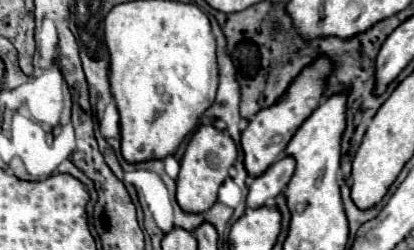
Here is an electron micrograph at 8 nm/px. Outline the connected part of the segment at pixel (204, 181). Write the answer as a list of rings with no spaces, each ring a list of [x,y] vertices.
[[[211,122],[197,128],[191,136],[187,150],[181,158],[181,170],[177,176],[177,202],[187,212],[205,212],[217,200],[217,190],[229,176],[229,168],[237,160],[237,142],[223,130],[215,128]]]

